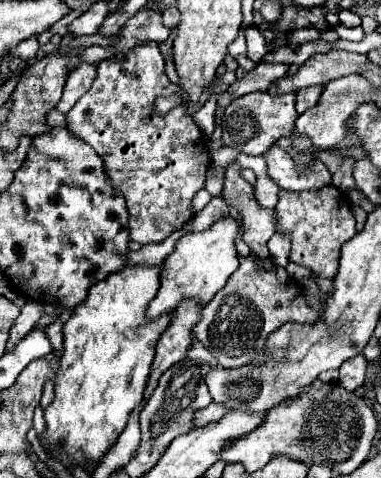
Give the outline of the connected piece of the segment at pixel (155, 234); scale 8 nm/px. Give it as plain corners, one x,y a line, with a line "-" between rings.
147,43
103,61
97,67
97,77
91,89
67,113
69,133
99,153
113,189
123,193
129,211
129,239
139,245
161,243
193,217
191,199
199,189
203,189
205,173
211,165
207,141
203,141
203,133
193,123
193,117
187,115
185,105
175,107
165,117
157,115
153,109
153,101
157,97
167,97
179,91
181,89
177,89
177,85
165,75
165,59
161,57
159,45

